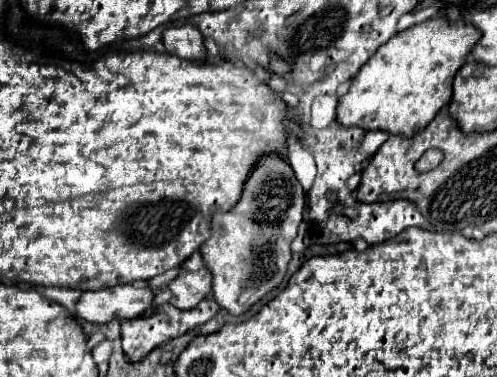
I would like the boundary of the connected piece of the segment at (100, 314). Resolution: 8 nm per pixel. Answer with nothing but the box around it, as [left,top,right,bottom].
[75,285,153,323]

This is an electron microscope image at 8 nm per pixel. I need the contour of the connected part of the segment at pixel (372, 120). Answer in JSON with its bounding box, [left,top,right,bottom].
[337,17,477,137]

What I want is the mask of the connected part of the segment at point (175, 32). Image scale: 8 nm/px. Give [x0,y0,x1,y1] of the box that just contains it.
[163,25,207,61]

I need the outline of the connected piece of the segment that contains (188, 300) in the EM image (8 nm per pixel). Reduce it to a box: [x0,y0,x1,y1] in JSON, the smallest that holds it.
[167,269,211,309]

